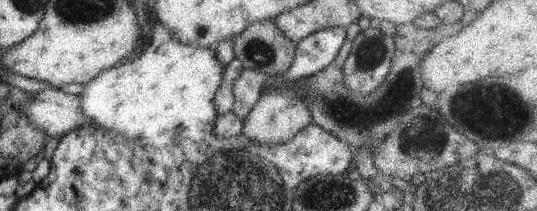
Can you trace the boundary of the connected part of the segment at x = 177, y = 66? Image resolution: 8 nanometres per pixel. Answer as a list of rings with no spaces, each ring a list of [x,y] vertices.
[[[152,23],[152,36],[149,45],[144,51],[137,54],[133,60],[123,62],[122,65],[99,71],[95,79],[91,79],[79,93],[79,113],[103,131],[111,131],[121,139],[138,139],[150,135],[154,127],[159,129],[161,123],[183,123],[187,121],[187,111],[195,111],[201,105],[212,101],[213,95],[222,82],[225,66],[215,57],[214,49],[191,47],[185,43],[175,41],[169,31],[161,23]]]

